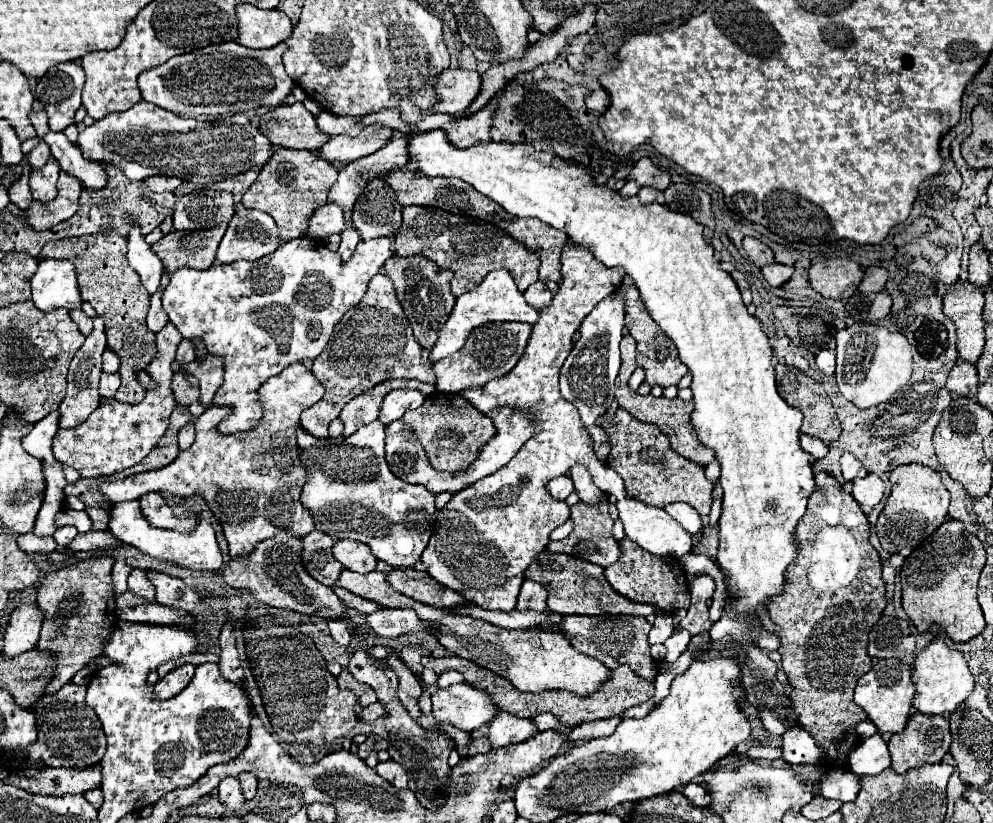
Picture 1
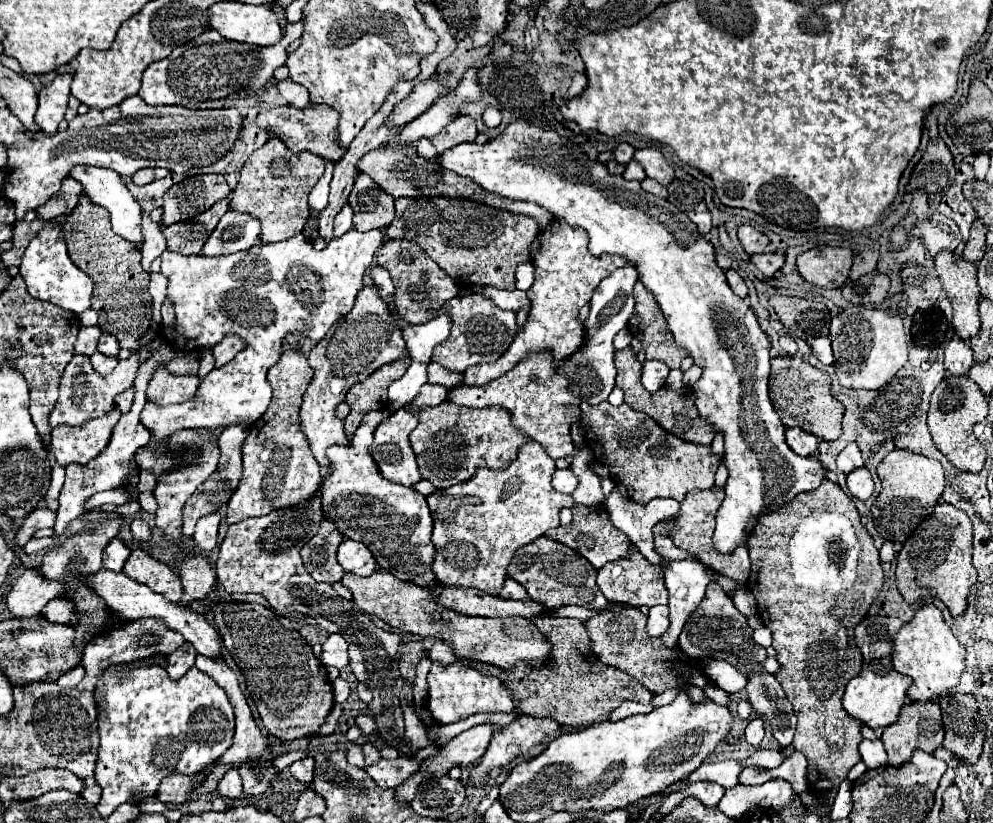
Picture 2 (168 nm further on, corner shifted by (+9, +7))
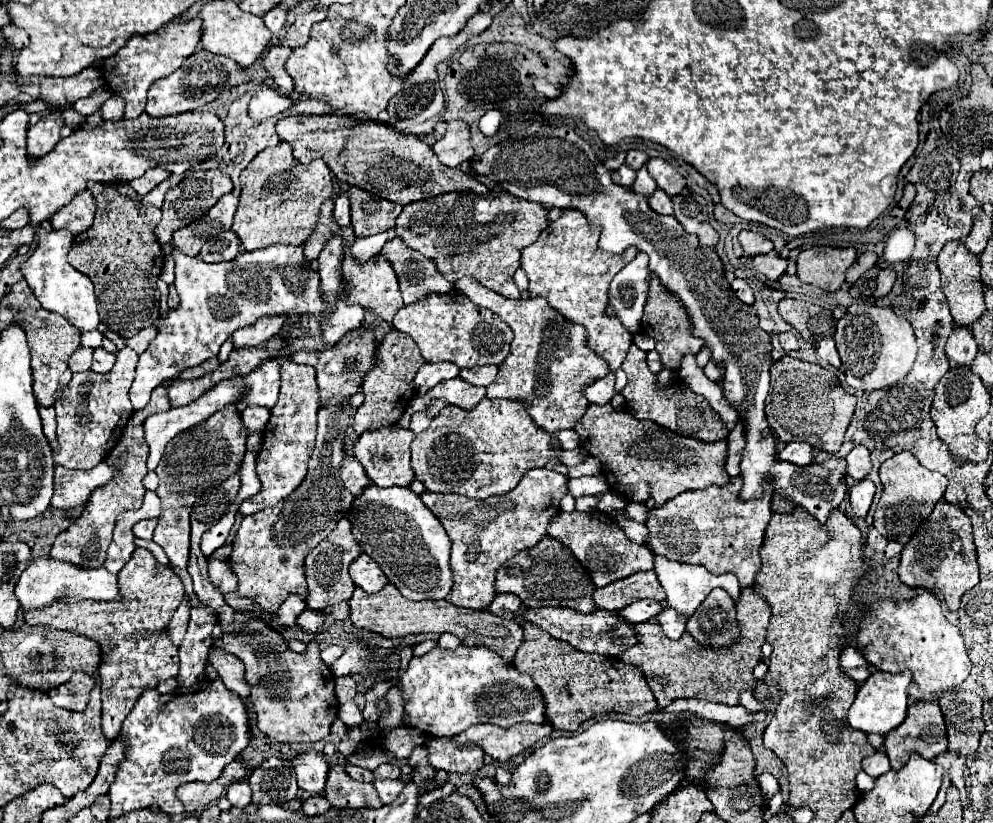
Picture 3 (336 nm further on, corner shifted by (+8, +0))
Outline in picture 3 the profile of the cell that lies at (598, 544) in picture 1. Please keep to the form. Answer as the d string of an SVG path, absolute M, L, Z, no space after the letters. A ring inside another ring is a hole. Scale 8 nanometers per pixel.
M558 512L556 516L552 516L550 526L548 526L548 534L554 536L556 540L560 540L562 544L566 544L574 556L580 560L580 564L588 570L592 582L596 584L596 588L604 588L610 582L628 578L636 572L644 572L644 570L654 570L654 554L650 552L650 548L646 544L636 544L632 542L624 530L604 512Z

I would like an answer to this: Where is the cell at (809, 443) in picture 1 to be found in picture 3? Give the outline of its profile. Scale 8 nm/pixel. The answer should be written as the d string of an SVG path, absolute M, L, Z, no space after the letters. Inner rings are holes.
M788 442L780 450L778 458L790 464L796 464L796 466L808 466L814 460L814 448L806 442Z

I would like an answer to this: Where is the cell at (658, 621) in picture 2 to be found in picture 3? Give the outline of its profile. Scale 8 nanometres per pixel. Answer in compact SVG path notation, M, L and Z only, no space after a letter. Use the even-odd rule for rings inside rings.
M666 608L666 612L662 612L662 616L658 616L658 622L660 622L664 634L670 640L678 640L684 634L684 630L686 630L688 618L678 614L678 612L674 612L672 608Z

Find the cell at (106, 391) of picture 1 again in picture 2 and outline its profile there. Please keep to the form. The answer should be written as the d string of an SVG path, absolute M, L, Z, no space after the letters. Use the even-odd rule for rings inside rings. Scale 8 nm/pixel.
M99 351L97 353L93 353L91 355L91 363L93 363L93 369L99 373L99 375L109 375L115 367L117 367L117 359L115 357L105 357L105 355L101 355Z

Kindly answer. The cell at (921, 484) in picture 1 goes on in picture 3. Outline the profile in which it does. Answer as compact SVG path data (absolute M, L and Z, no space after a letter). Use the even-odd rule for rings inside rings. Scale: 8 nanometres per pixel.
M898 452L894 458L886 460L880 466L880 480L882 480L884 492L874 512L874 528L884 538L906 544L916 532L918 524L926 520L926 516L930 516L930 512L934 510L934 504L944 496L948 480L940 472L932 472L924 468L910 452Z

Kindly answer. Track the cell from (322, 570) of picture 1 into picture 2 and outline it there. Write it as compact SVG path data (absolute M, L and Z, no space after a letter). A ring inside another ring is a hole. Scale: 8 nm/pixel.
M323 521L319 527L319 533L303 545L301 549L303 565L315 581L319 583L341 581L345 571L335 559L337 545L341 541L343 541L343 535L333 527L333 523Z

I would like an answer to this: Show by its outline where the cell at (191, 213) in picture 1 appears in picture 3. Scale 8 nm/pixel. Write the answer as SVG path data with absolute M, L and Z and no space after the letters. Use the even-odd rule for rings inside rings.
M194 170L194 172L188 172L178 186L174 186L166 192L164 206L162 206L164 214L162 214L162 220L156 226L158 242L168 244L176 230L180 230L180 228L188 226L190 222L202 218L218 202L218 198L224 196L226 192L232 192L232 180L224 172L220 172L220 170Z

